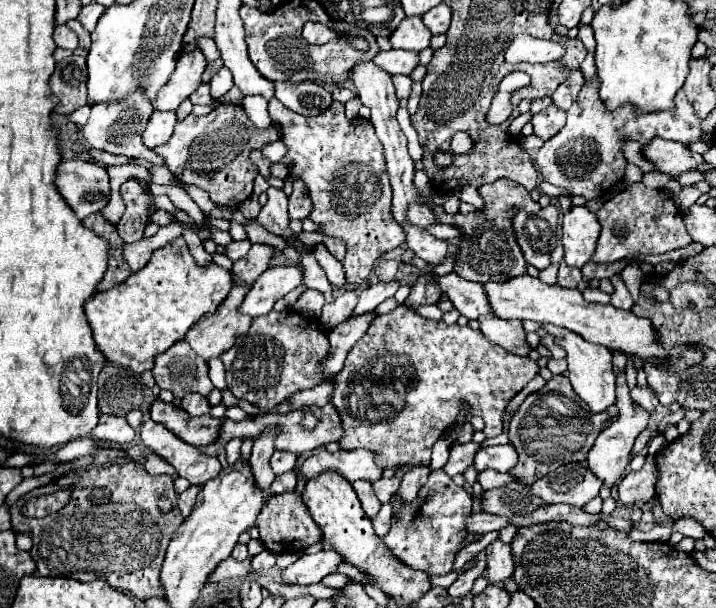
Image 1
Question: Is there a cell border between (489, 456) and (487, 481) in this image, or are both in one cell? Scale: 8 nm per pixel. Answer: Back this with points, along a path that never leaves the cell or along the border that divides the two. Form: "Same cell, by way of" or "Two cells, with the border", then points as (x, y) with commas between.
Two cells, with the border (479, 472), (485, 471), (486, 469), (491, 469), (502, 473), (508, 472)

